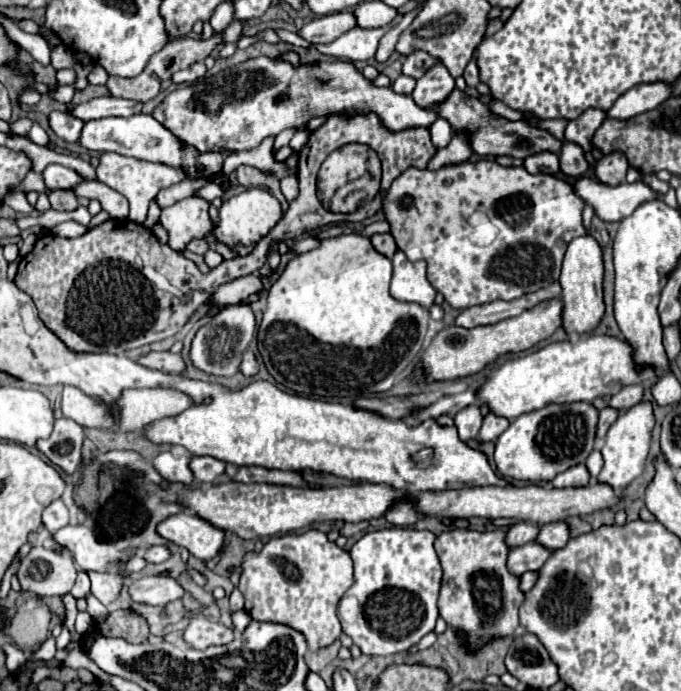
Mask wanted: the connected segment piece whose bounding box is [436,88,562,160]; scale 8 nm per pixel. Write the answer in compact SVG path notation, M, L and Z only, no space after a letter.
M454 88L450 98L446 98L446 102L442 102L442 106L438 106L436 112L438 112L438 116L442 116L450 122L454 132L468 134L472 152L480 154L480 156L512 156L512 158L524 160L524 158L544 152L544 150L558 154L562 148L562 142L558 138L554 138L548 130L532 126L528 120L506 120L506 118L494 114L488 104L460 92L458 88Z

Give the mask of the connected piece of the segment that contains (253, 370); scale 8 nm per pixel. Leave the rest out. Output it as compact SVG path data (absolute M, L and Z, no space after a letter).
M246 350L246 354L244 354L244 360L242 360L242 366L240 366L240 372L242 372L246 378L258 374L258 360L256 360L256 356L254 356L250 350Z

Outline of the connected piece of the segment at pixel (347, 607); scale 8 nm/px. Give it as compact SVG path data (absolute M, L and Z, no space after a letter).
M382 528L364 534L352 548L354 584L338 604L342 630L362 654L406 652L434 630L442 568L434 550L434 532L416 528Z

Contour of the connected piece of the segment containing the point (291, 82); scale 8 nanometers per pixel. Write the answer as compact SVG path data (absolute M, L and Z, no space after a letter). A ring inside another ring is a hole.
M268 56L246 60L216 76L208 76L194 86L170 92L164 102L156 106L152 116L182 142L192 144L202 152L240 152L258 146L266 136L276 136L284 128L304 128L314 116L344 112L376 112L382 122L386 122L388 130L430 126L436 120L436 112L418 108L410 96L396 94L392 88L372 86L352 62L334 60L294 70L292 66L286 66L286 62L274 62ZM278 94L286 94L286 98L274 102Z

